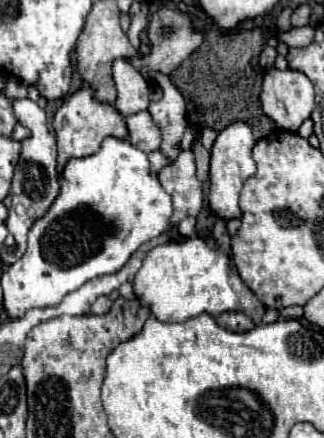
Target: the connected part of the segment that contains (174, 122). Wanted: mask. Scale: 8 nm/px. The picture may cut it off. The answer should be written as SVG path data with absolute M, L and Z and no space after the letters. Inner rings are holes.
M154 73L154 77L162 87L164 95L160 101L150 103L148 113L152 115L154 123L162 133L162 143L160 143L162 155L174 161L180 155L180 139L184 135L184 129L188 127L186 107L180 91L170 83L170 77L162 73Z

